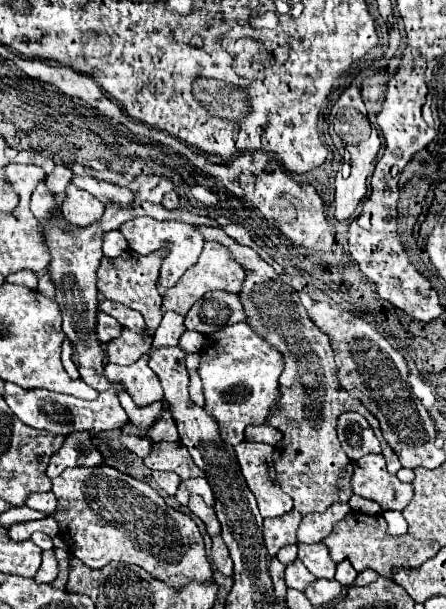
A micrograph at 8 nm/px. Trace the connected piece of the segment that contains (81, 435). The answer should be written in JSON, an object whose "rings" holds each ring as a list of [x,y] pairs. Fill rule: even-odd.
{"rings":[[[74,431],[74,433],[66,435],[66,441],[58,449],[58,453],[54,453],[54,457],[50,457],[46,475],[52,479],[52,477],[58,477],[62,473],[62,469],[66,469],[66,467],[74,467],[74,465],[94,467],[94,465],[100,465],[102,461],[104,461],[104,457],[98,451],[98,447],[94,445],[92,433]]]}

